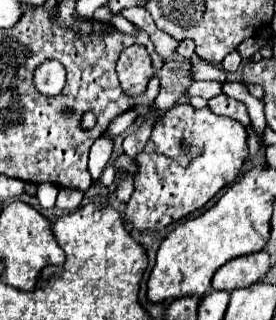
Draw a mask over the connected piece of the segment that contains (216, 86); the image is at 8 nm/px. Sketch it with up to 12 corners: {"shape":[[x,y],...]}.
{"shape":[[195,81],[185,96],[209,100],[222,93],[225,82]]}

